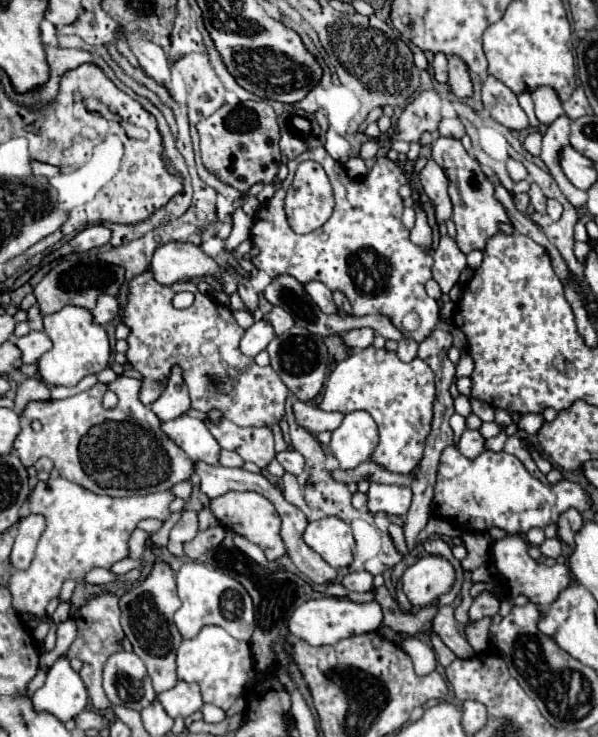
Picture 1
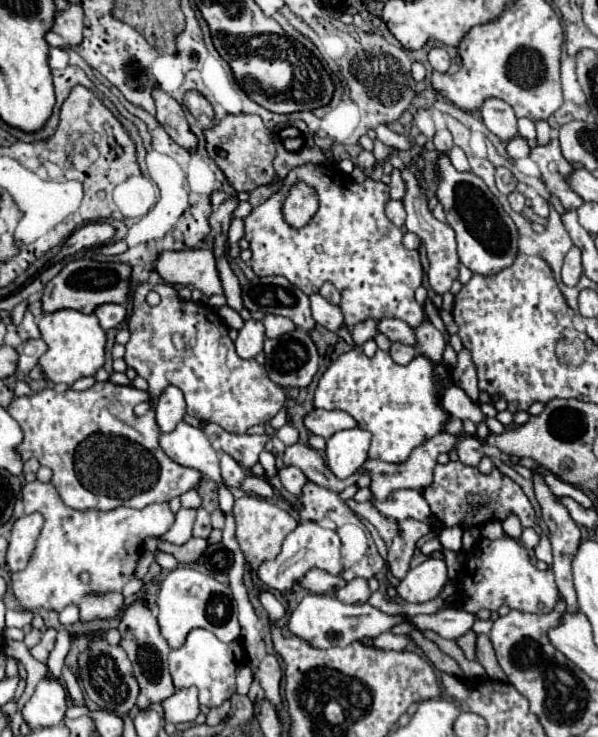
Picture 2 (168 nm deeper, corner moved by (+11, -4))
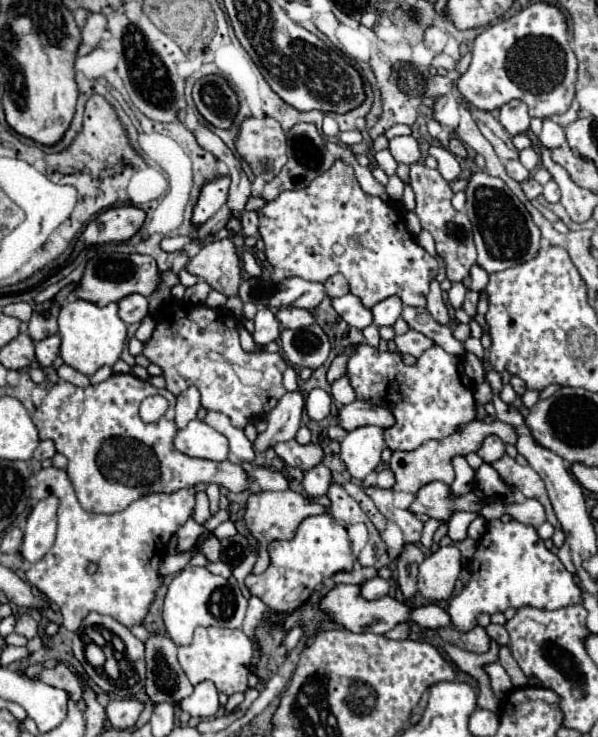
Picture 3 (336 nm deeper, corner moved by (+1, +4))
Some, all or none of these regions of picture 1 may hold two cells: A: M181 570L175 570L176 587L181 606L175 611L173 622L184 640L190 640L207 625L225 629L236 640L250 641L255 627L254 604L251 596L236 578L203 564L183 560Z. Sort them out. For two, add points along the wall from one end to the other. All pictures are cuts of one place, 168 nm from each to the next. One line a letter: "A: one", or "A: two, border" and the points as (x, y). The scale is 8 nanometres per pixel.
A: one

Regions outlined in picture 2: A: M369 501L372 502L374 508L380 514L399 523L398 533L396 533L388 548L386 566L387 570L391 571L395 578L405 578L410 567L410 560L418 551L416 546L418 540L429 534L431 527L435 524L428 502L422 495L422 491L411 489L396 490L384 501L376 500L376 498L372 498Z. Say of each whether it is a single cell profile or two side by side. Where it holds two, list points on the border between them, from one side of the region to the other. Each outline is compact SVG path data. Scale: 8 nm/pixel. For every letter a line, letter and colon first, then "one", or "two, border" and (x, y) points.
A: two, border (398, 522), (405, 517), (413, 517), (416, 520), (427, 522), (431, 526)

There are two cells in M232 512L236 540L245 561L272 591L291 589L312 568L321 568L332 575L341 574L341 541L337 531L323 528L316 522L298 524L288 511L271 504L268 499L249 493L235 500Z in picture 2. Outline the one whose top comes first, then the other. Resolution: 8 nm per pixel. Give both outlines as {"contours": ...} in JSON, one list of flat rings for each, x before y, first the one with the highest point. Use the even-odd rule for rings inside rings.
{"contours":[[[248,493,236,499,232,512,235,520,236,540,242,549,245,561,249,562,253,571,258,571,261,562,275,559,280,554,286,536,298,526,298,522,288,511,254,494]],[[316,522,299,523,284,539,280,554,273,560,261,562,257,576,272,591,286,591,291,589,294,583,299,582,312,568,321,568,332,575,339,575,343,566,340,560,340,545,337,531,323,528]]]}

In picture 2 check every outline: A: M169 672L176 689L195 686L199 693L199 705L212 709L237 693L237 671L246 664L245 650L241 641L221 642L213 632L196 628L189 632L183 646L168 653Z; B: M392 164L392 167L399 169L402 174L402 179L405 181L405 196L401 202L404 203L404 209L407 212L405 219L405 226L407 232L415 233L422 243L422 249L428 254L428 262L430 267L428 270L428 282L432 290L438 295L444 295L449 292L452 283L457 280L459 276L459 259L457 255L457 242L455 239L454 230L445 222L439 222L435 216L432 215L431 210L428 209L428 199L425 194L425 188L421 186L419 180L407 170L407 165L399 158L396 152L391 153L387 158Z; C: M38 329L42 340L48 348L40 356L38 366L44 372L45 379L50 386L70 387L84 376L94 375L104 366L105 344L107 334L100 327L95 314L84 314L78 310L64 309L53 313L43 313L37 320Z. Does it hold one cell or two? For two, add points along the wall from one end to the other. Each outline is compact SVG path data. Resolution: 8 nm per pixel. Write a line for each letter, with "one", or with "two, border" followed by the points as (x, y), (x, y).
A: one
B: one
C: one

